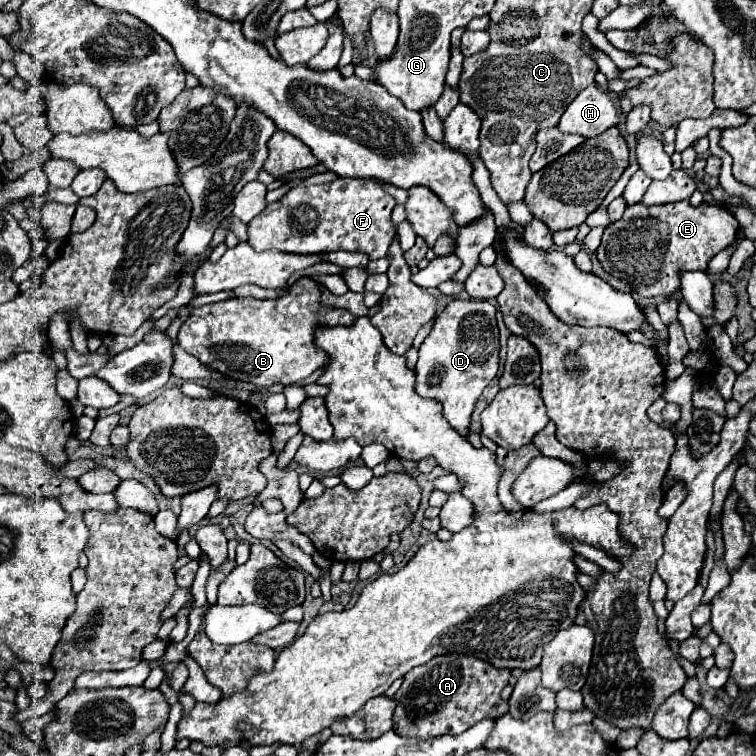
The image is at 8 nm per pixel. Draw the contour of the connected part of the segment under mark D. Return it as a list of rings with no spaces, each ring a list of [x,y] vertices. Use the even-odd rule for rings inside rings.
[[[452,300],[420,346],[420,358],[414,368],[416,392],[424,398],[436,398],[444,410],[442,416],[450,426],[466,434],[470,426],[470,414],[478,402],[482,390],[498,372],[498,326],[496,308],[488,300]]]

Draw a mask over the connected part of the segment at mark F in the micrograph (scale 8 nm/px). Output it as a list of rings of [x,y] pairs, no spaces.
[[[338,178],[330,184],[318,186],[296,186],[288,194],[284,194],[278,202],[268,204],[252,222],[248,224],[248,244],[258,250],[280,250],[292,254],[318,254],[318,252],[366,252],[370,260],[384,258],[388,246],[394,238],[394,224],[390,222],[390,212],[396,206],[396,200],[388,196],[380,184],[358,180],[358,178]]]

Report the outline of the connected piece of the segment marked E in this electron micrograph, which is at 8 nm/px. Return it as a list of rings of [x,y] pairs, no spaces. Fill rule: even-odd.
[[[688,200],[670,202],[670,204],[662,204],[662,206],[634,204],[624,210],[624,218],[620,218],[618,222],[612,222],[604,230],[604,236],[596,250],[596,256],[608,274],[626,282],[642,298],[658,298],[658,296],[670,298],[670,296],[674,296],[676,290],[680,290],[678,272],[706,270],[710,258],[716,256],[726,246],[730,246],[730,242],[736,242],[736,240],[738,240],[738,222],[722,206],[712,206],[706,202],[700,206],[692,206]]]

